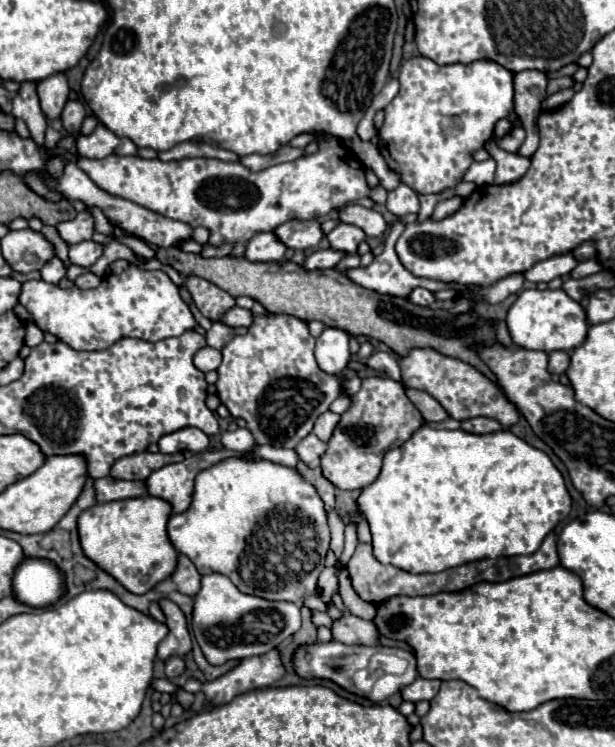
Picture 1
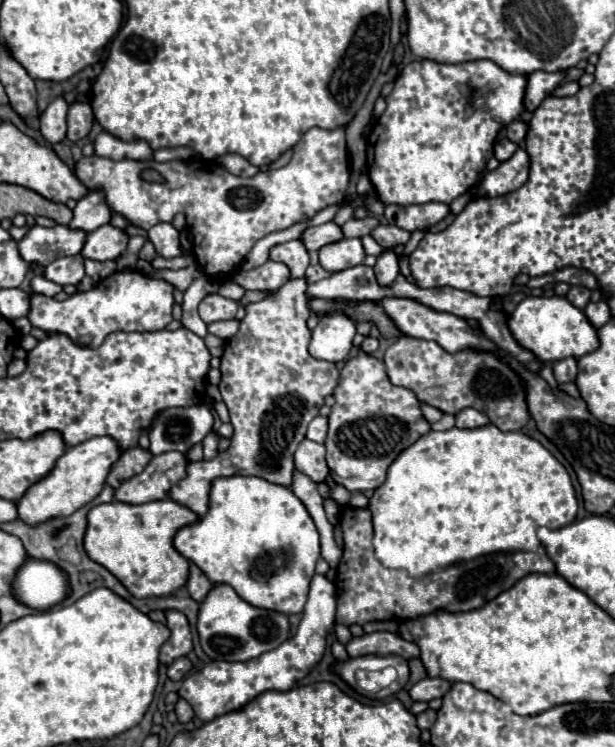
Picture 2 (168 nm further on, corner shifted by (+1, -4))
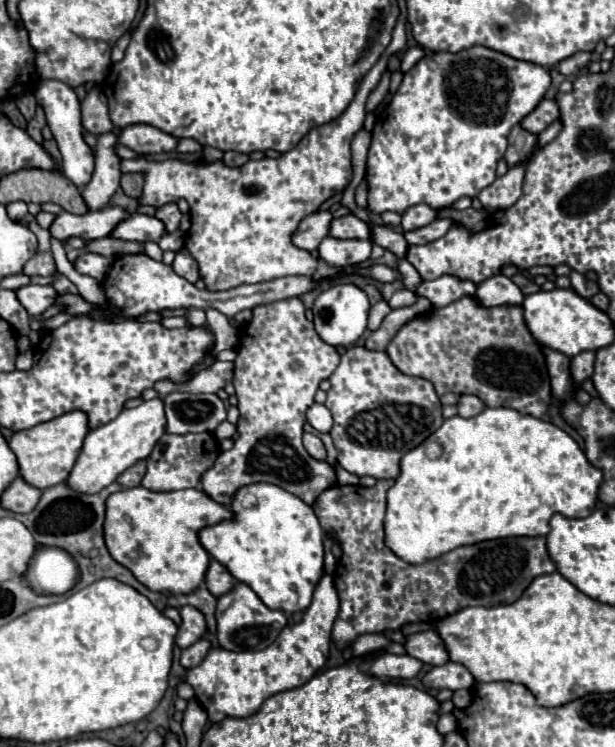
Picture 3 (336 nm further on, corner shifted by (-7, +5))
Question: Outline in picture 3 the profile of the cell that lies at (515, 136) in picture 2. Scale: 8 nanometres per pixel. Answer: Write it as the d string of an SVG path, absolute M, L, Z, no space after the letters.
M543 99L535 111L531 111L523 121L521 127L531 133L541 133L547 129L555 119L559 119L559 105L555 105L555 99Z

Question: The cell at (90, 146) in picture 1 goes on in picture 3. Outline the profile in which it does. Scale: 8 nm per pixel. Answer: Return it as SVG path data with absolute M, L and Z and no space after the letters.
M129 125L121 129L119 143L137 153L163 153L163 151L173 151L179 139L151 125Z

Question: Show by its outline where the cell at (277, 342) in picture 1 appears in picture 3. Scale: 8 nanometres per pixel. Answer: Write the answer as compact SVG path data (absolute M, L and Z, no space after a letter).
M297 297L257 305L253 309L251 323L241 333L241 343L237 347L237 359L235 359L235 391L239 399L239 423L237 431L239 437L235 445L229 451L223 451L215 465L203 473L201 489L215 499L217 503L229 507L233 495L251 483L271 483L279 485L285 491L293 493L295 497L303 499L307 505L319 497L325 489L337 483L335 469L327 461L315 461L303 447L301 435L305 425L305 411L315 403L315 391L319 389L319 383L327 379L335 367L339 365L339 353L335 347L327 345L317 333L313 323L305 319L305 307Z

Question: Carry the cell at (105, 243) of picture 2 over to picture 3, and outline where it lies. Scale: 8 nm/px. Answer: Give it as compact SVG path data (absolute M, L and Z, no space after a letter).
M133 213L129 219L121 221L111 235L117 239L125 239L125 241L139 241L139 243L155 241L155 243L159 243L159 239L165 235L165 225L157 217Z

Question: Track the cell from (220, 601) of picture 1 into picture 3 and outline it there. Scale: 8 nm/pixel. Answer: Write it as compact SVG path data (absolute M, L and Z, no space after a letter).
M235 583L235 587L227 595L219 597L215 615L217 615L217 639L219 639L221 647L225 647L229 651L259 651L259 649L265 649L267 645L271 645L275 641L275 637L287 625L283 611L275 611L275 609L269 609L267 605L263 605L263 601L259 601L259 597L253 593L253 589L243 585L243 583Z

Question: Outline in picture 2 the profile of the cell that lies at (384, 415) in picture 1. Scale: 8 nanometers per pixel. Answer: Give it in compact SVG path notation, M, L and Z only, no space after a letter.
M365 352L345 362L333 396L337 402L329 414L329 434L325 440L327 466L331 478L349 492L365 492L381 486L389 464L399 452L431 430L415 394L391 384L383 360Z

